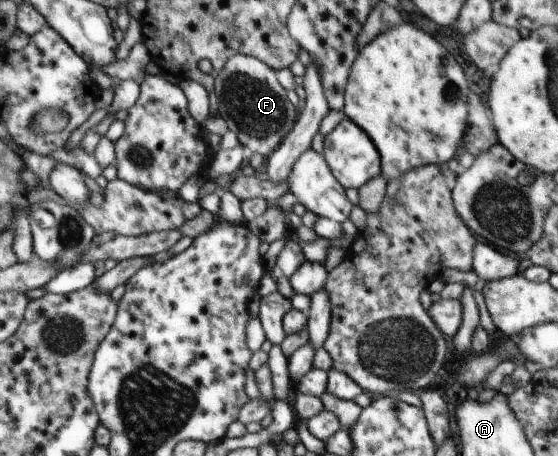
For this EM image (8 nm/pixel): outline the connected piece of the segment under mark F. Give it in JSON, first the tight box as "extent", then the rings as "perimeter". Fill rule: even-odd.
{"extent":[215,54,299,157],"perimeter":[[[236,54],[230,57],[215,77],[218,111],[229,131],[253,153],[268,157],[294,127],[299,110],[288,100],[276,72],[254,56]]]}

